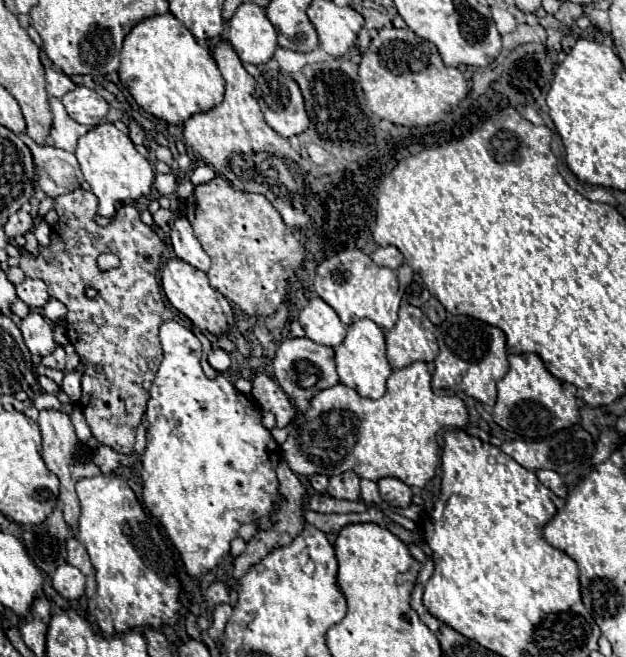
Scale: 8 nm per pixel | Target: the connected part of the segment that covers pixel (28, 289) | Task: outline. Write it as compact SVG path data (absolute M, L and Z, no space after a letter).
M26 279L24 283L16 285L16 291L18 291L18 297L20 297L28 307L36 307L36 311L38 311L40 307L44 307L46 301L50 299L48 289L46 289L46 283L44 283L44 281L38 281L38 279Z

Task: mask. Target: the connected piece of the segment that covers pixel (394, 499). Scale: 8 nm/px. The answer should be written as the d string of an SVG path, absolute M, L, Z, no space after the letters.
M386 477L378 481L380 497L384 503L394 507L408 507L412 503L412 489L396 477Z

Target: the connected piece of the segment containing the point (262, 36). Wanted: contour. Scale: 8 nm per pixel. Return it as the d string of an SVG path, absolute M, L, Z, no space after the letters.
M242 3L228 23L228 39L244 63L262 65L272 59L278 43L276 29L256 3Z

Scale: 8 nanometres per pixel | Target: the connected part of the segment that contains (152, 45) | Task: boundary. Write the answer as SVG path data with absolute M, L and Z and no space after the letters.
M172 13L142 19L130 29L120 51L118 75L120 75L120 83L128 89L128 93L136 99L136 103L144 111L176 125L188 121L198 111L212 109L224 97L224 77L218 73L218 65L214 57L196 43L194 35Z

